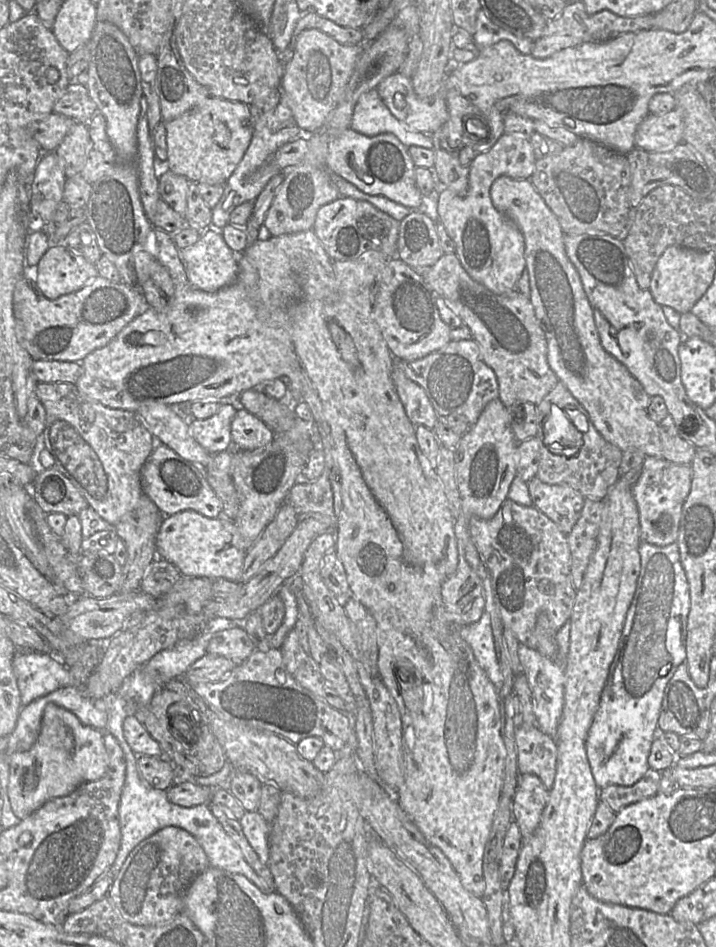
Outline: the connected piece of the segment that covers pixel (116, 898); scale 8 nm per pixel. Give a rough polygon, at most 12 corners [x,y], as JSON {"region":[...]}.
{"region":[[164,827],[129,853],[107,896],[131,924],[166,924],[208,866]]}

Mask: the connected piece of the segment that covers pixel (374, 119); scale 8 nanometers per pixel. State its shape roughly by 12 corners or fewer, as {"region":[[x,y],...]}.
{"region":[[375,89],[359,97],[350,128],[390,133],[407,147],[433,148],[431,136],[395,118]]}

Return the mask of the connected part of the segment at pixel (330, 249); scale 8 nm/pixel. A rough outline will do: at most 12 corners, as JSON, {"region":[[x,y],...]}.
{"region":[[367,201],[319,208],[312,230],[332,260],[395,257],[398,220]]}

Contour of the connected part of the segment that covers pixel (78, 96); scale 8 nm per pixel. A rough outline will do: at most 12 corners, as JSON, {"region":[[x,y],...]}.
{"region":[[69,84],[53,113],[87,123],[97,108],[86,85]]}

